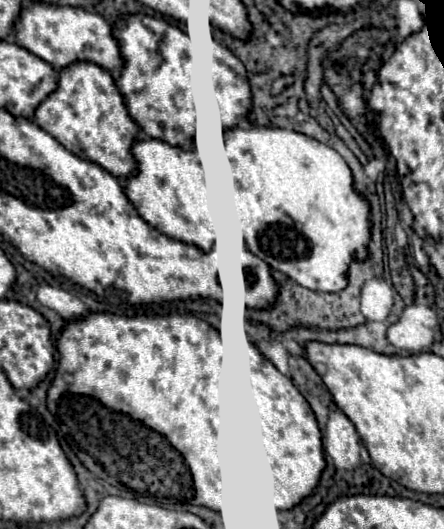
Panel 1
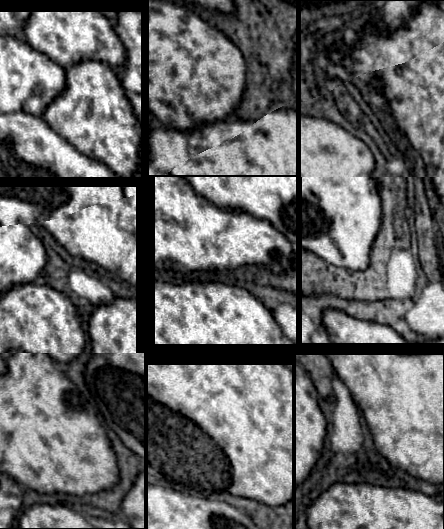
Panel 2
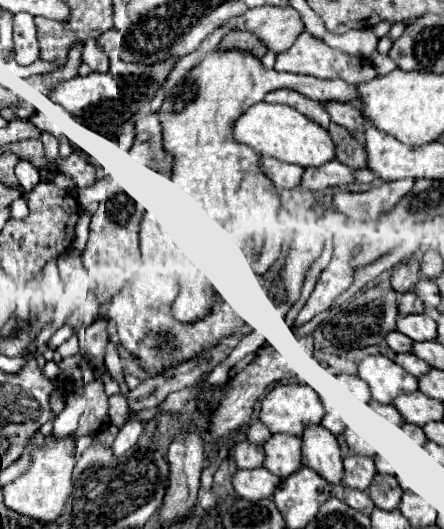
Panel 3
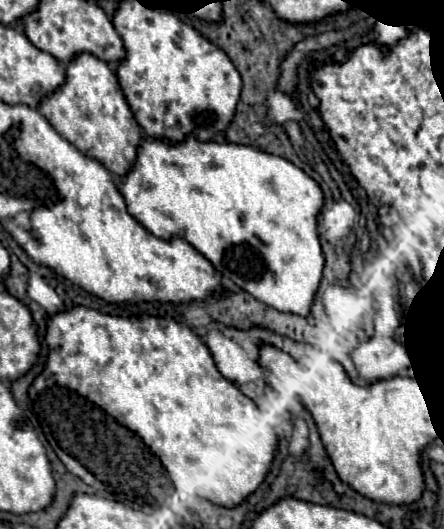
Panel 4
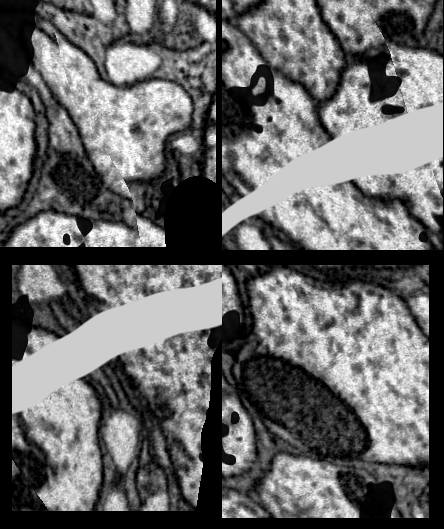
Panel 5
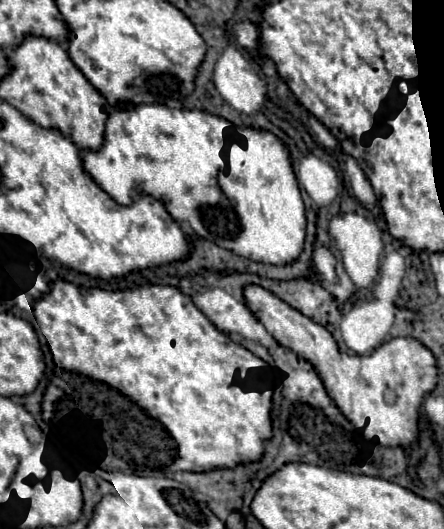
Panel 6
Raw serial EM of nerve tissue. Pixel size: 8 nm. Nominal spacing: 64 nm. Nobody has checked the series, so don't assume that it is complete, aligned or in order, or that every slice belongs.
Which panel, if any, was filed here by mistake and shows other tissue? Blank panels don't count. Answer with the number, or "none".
3

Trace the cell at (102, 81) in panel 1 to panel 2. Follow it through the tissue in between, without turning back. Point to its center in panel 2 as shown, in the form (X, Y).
(93, 113)

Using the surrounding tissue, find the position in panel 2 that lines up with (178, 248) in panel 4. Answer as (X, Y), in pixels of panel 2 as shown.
(228, 208)

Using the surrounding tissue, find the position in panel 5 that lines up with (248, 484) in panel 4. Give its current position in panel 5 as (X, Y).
(13, 204)

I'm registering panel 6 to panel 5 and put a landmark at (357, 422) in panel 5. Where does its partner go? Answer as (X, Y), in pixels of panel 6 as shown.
(173, 437)

